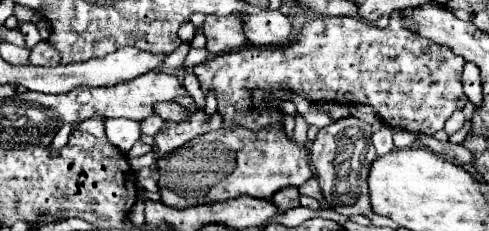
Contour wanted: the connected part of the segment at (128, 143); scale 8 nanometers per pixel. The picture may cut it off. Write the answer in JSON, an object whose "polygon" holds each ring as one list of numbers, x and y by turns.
{"polygon":[[112,118,112,120,106,120,104,132,106,132,108,142,114,148,118,148,120,152,128,152,134,146,134,142,140,140,140,122]]}

